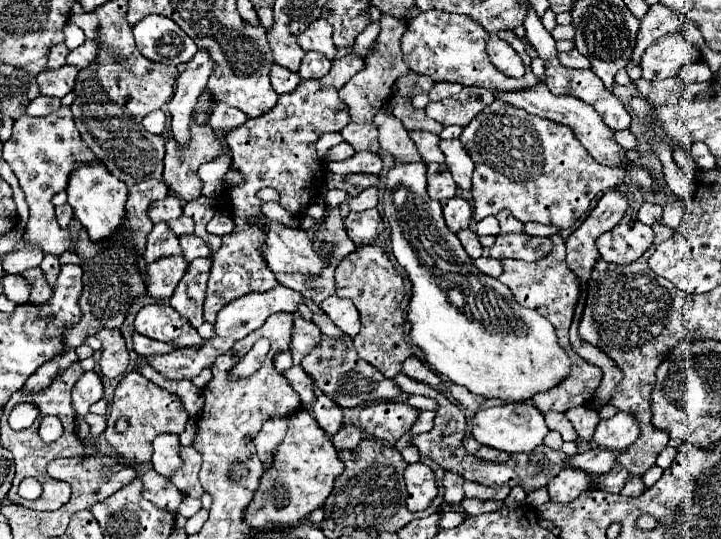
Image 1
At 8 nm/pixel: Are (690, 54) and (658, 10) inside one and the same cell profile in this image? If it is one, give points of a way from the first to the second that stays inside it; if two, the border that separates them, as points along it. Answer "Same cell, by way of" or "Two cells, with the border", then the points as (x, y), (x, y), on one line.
Two cells, with the border (639, 64), (644, 52), (651, 45), (654, 45), (659, 39), (667, 35), (681, 32)

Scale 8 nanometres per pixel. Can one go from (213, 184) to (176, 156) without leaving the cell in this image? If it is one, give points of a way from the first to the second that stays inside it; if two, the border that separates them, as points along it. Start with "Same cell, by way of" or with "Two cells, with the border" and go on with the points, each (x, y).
Two cells, with the border (202, 197), (202, 181), (197, 175), (199, 167), (203, 163), (208, 163), (215, 159), (215, 157), (221, 156), (227, 150)

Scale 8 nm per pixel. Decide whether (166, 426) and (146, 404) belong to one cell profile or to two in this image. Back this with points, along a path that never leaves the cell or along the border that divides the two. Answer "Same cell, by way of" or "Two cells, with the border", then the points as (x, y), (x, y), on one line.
Same cell, by way of (151, 419)

